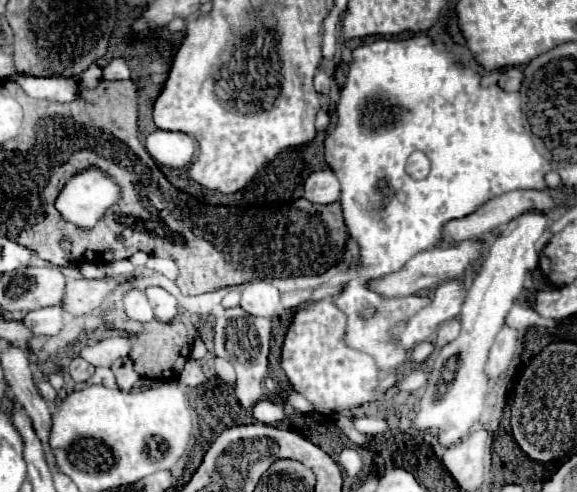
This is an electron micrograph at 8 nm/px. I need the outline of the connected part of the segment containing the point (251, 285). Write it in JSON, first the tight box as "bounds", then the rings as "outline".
{"bounds":[241,281,281,319],"outline":[[[249,281],[243,289],[241,307],[257,317],[271,319],[279,307],[281,291],[269,281]]]}

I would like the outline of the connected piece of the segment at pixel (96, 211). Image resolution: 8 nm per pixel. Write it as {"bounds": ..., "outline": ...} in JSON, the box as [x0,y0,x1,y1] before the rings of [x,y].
{"bounds":[57,169,119,227],"outline":[[[87,169],[71,177],[57,197],[57,209],[63,219],[79,225],[93,227],[107,207],[117,203],[119,187],[113,177],[99,169]]]}

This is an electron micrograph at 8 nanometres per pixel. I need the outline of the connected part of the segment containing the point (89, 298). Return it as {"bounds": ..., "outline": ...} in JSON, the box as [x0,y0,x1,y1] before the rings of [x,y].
{"bounds":[63,277,125,315],"outline":[[[123,277],[119,279],[71,279],[67,281],[67,291],[63,295],[63,311],[73,313],[73,315],[85,315],[91,313],[95,307],[101,305],[103,297],[117,285],[125,283]]]}

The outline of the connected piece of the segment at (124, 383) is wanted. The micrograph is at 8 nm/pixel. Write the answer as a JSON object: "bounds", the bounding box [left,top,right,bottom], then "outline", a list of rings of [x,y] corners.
{"bounds":[113,359,139,389],"outline":[[[123,359],[125,363],[117,363],[113,365],[113,373],[117,377],[117,383],[121,389],[131,389],[135,385],[135,381],[139,379],[139,375],[133,371],[133,365],[129,359]]]}

